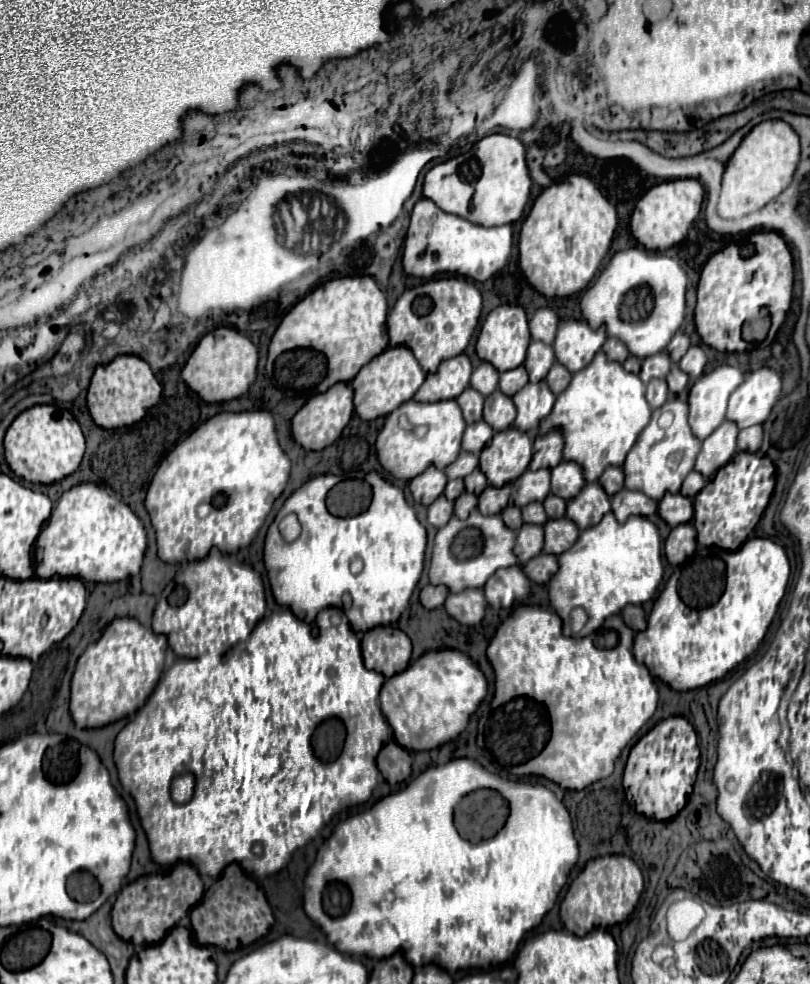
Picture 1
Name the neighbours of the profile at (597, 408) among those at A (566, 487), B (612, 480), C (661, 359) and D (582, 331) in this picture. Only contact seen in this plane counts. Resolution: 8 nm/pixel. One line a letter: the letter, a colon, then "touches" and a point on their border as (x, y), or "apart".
A: touches (580, 468)
B: touches (605, 470)
C: touches (641, 380)
D: touches (588, 363)

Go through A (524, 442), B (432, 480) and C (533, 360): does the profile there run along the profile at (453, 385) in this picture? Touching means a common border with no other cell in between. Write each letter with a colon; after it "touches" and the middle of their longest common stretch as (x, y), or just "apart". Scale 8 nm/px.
A: apart
B: apart
C: apart

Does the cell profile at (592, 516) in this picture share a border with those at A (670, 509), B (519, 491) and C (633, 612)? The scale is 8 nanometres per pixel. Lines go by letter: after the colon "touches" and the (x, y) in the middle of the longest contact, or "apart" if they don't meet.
A: apart
B: apart
C: apart

